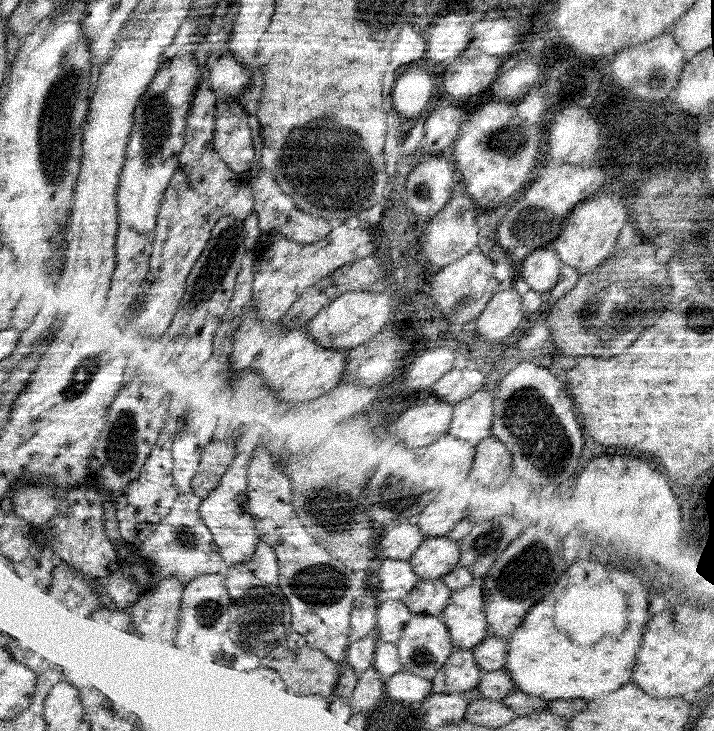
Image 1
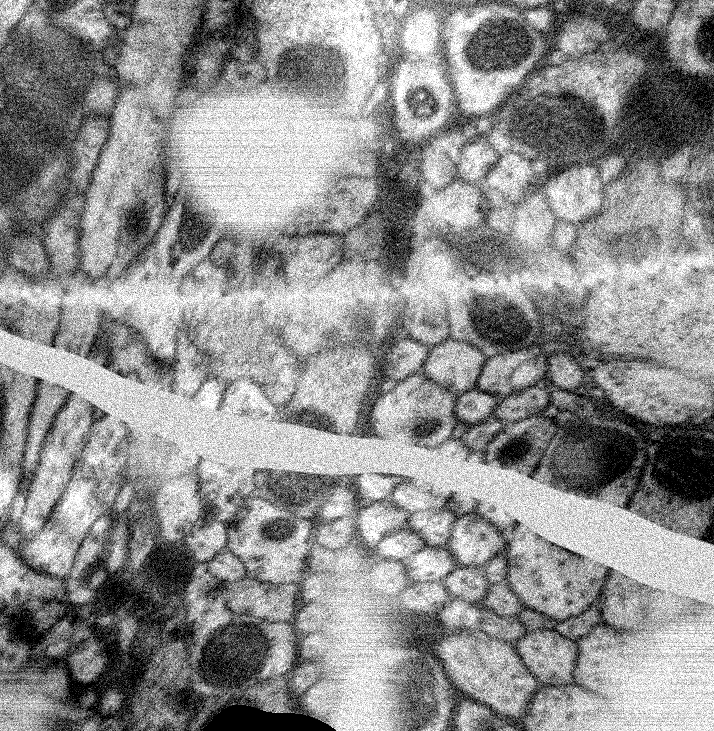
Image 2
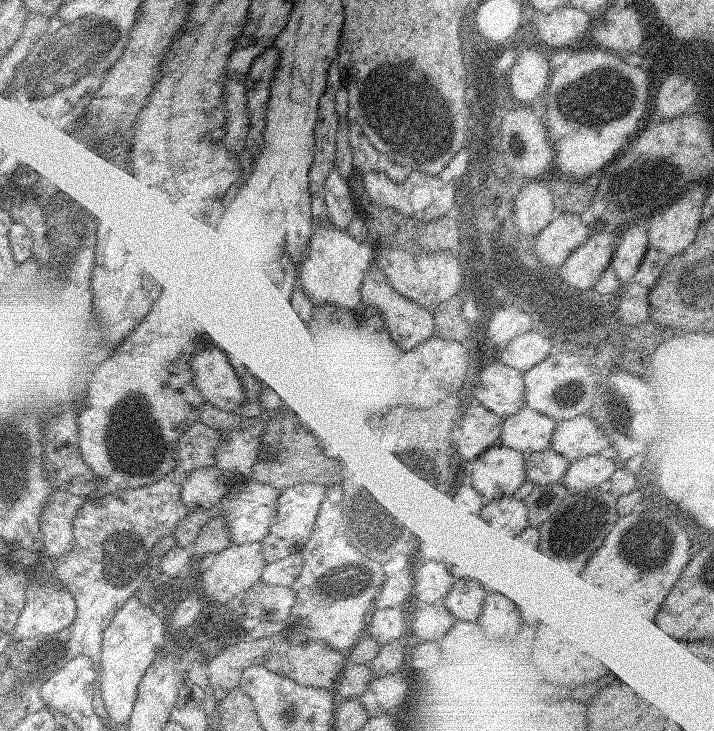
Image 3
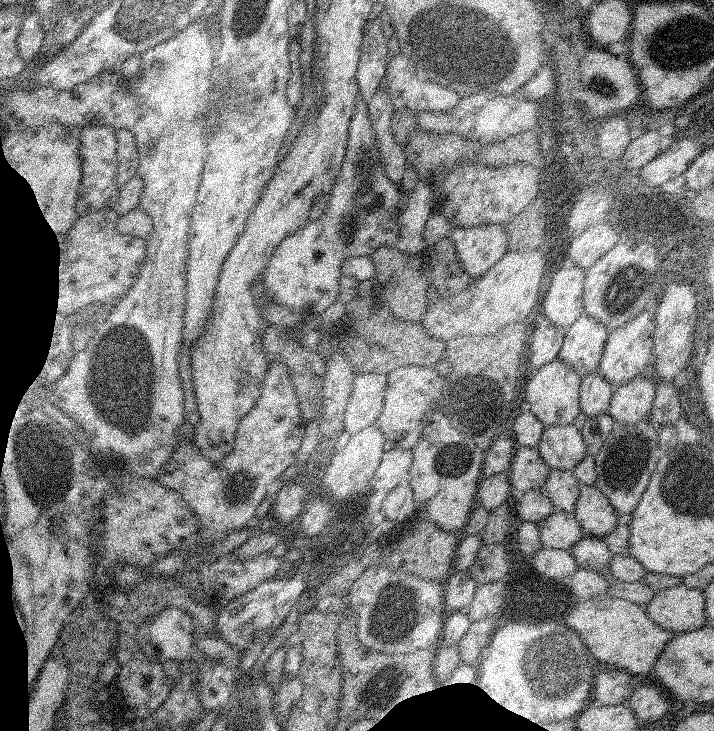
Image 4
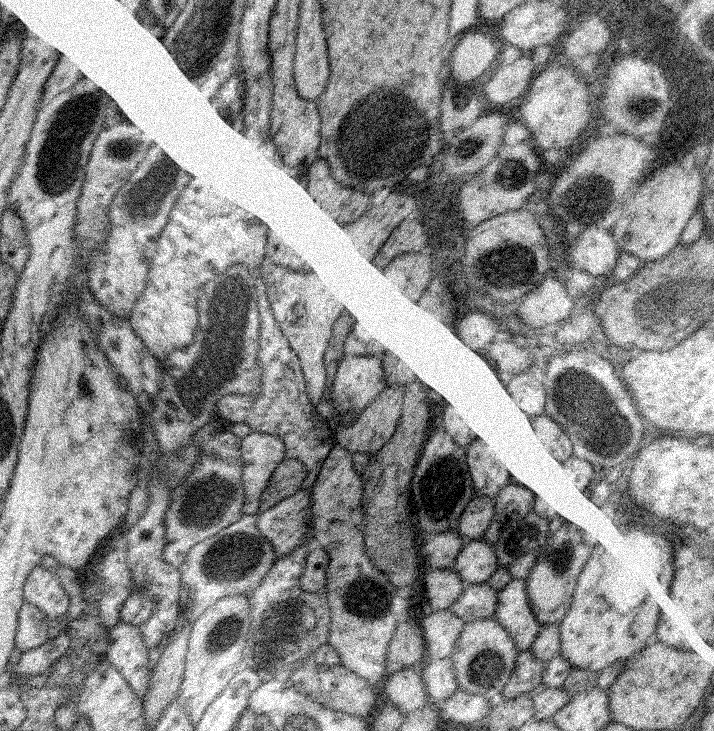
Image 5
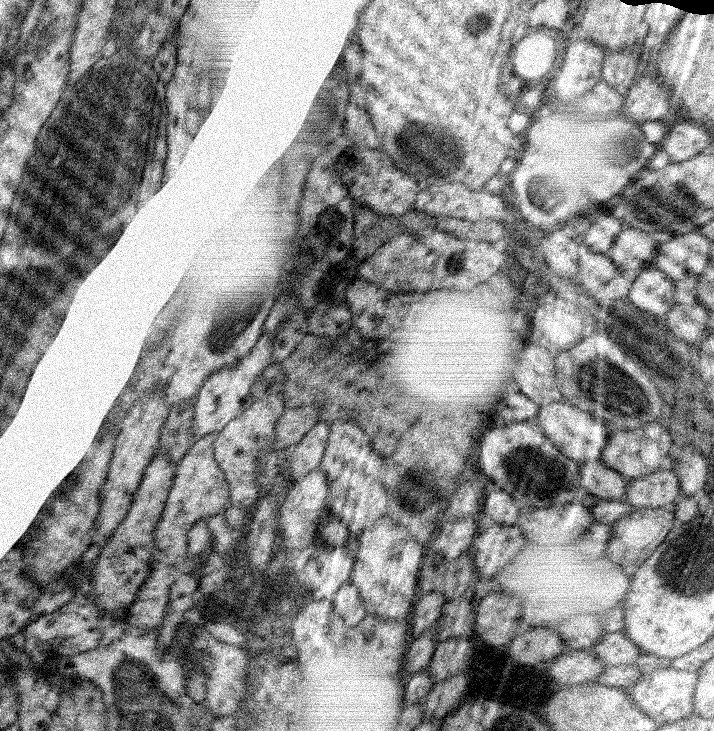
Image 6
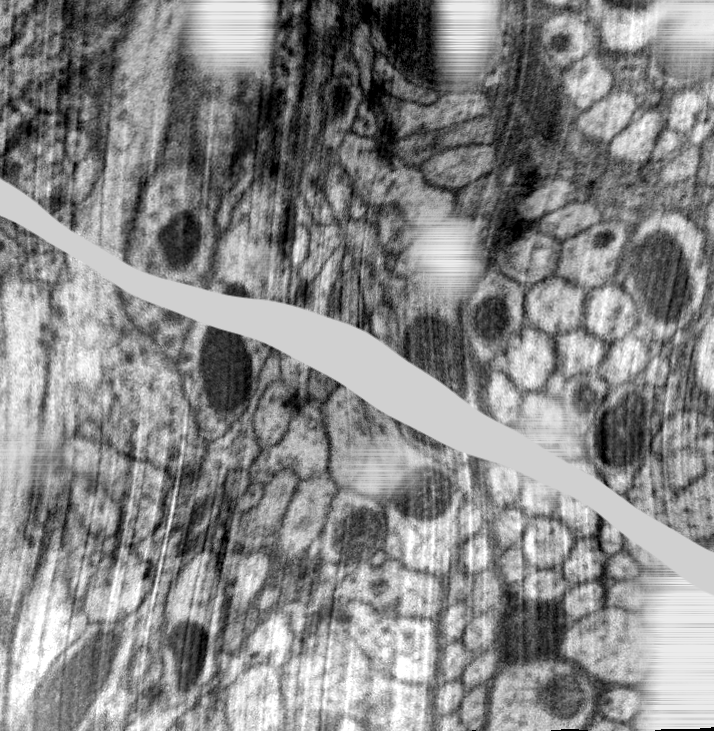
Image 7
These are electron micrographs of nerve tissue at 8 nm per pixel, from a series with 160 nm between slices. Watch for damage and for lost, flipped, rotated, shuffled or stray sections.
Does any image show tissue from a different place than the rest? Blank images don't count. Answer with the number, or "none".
none

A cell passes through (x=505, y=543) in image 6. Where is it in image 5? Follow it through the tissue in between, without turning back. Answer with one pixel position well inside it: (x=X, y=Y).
(x=442, y=589)

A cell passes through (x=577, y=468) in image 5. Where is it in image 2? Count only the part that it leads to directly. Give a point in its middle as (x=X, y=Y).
(x=520, y=406)

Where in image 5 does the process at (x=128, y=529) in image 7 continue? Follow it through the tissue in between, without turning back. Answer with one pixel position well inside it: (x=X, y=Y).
(x=43, y=589)

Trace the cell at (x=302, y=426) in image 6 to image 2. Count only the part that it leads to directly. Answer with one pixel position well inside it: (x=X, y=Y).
(x=190, y=368)

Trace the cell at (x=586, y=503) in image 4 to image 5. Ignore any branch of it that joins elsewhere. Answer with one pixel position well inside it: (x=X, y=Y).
(x=514, y=610)

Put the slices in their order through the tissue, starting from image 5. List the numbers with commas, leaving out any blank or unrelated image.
5, 1, 7, 3, 4, 2, 6

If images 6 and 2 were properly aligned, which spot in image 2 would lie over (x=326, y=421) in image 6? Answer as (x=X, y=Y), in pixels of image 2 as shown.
(x=231, y=366)

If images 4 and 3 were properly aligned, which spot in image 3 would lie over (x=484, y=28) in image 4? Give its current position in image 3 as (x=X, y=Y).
(x=429, y=99)

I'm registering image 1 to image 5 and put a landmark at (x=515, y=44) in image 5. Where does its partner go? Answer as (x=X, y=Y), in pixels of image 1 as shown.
(x=450, y=89)

